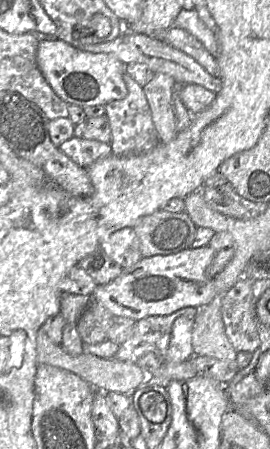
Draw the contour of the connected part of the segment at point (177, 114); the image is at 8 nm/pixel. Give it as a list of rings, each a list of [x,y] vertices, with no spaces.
[[[155,73],[152,80],[143,87],[143,91],[149,103],[152,120],[161,143],[173,140],[179,133],[186,130],[193,119],[193,115],[184,105],[177,93],[178,84],[169,75]]]

